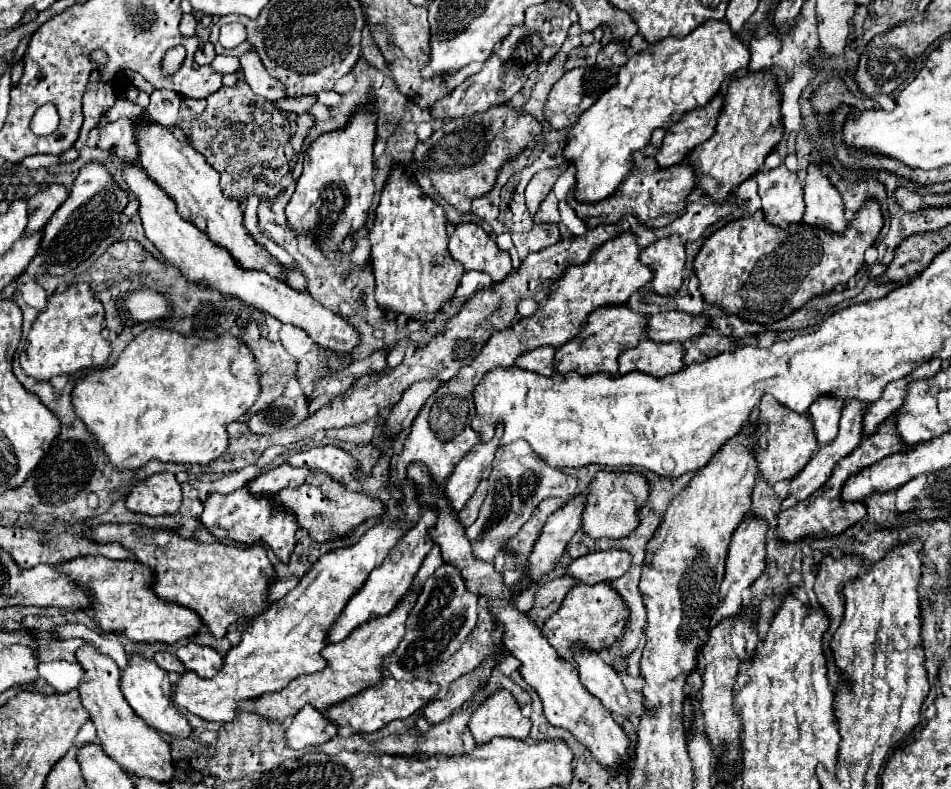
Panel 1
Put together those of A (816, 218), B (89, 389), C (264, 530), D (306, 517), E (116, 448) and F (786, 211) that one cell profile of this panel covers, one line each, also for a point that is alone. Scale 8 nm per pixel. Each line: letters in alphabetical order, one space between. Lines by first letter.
A
B E
C
D
F

